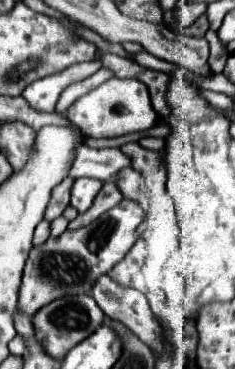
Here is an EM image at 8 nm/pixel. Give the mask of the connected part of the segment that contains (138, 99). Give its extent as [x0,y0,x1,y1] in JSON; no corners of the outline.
[64,79,158,137]

